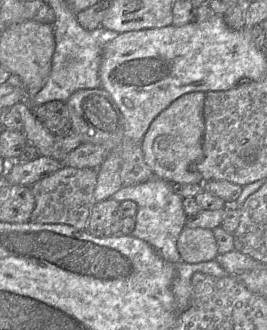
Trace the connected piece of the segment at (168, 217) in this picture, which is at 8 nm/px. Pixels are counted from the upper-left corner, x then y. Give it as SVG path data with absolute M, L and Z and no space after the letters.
M151 179L134 186L122 186L112 196L119 203L131 200L137 203L136 225L132 236L147 242L163 259L179 263L182 257L177 248L177 240L186 225L188 216L183 209L183 197L173 191L172 184L163 179Z

